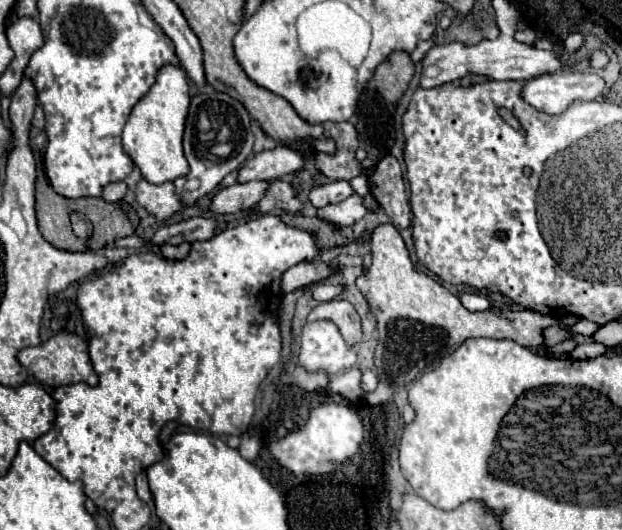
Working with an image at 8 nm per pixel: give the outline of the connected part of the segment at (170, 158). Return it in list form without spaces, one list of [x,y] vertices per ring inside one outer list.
[[[167,66],[159,70],[157,82],[151,86],[147,96],[133,108],[125,130],[123,130],[123,150],[141,170],[143,180],[151,184],[173,182],[189,172],[187,160],[183,156],[183,128],[189,104],[189,82],[179,66]]]

